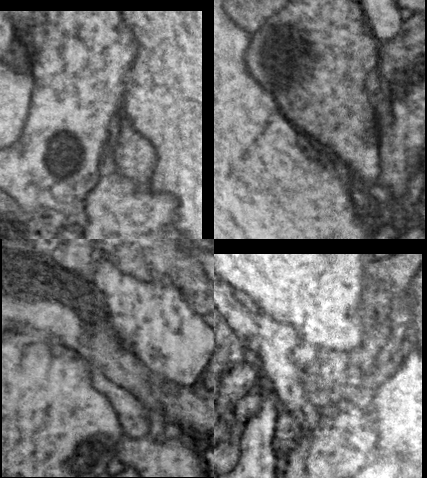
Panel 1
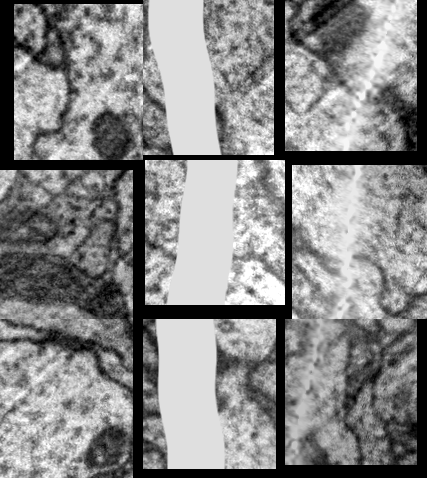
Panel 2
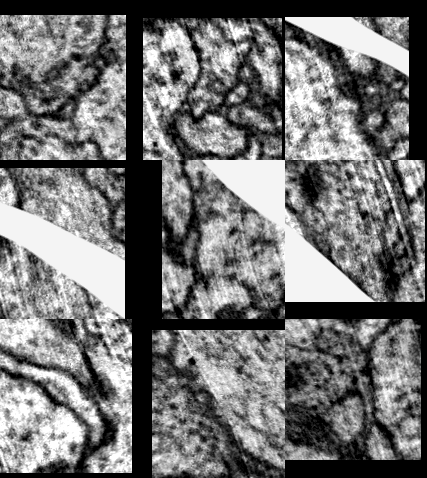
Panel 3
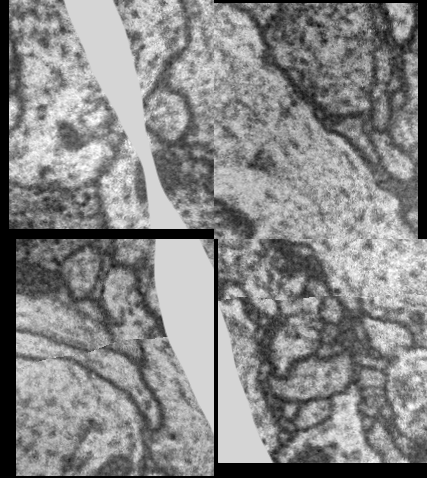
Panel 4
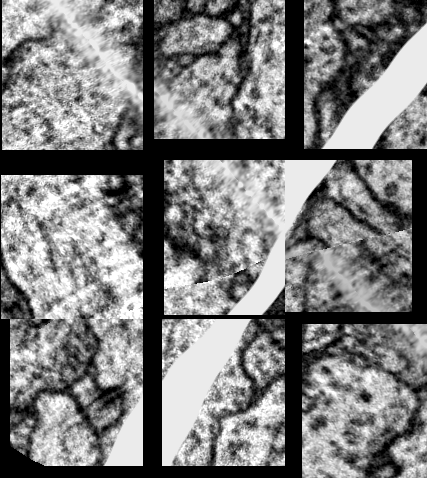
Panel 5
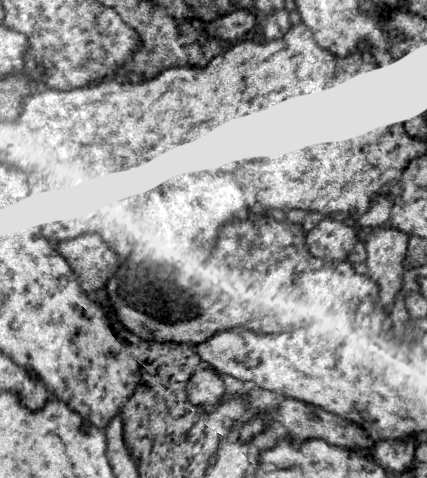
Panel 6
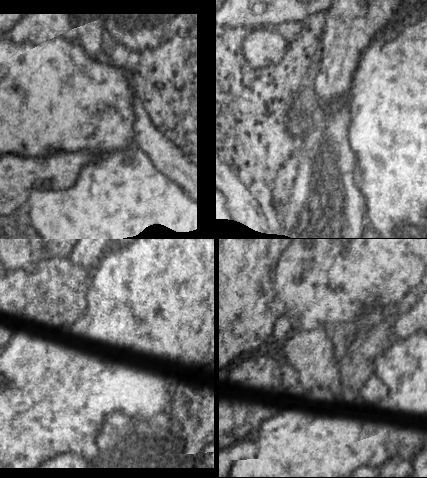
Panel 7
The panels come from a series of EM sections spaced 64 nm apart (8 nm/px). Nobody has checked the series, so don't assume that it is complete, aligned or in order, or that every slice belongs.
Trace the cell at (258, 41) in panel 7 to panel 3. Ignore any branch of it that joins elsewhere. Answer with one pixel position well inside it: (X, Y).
(347, 418)

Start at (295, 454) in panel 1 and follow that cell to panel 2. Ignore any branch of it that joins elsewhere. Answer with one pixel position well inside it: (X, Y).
(377, 450)

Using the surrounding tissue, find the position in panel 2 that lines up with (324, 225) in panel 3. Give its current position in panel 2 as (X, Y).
(355, 60)

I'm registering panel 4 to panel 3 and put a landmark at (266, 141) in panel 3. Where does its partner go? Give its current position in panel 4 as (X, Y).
(363, 373)

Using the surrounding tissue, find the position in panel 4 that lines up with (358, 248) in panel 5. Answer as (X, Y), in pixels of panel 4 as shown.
(66, 285)

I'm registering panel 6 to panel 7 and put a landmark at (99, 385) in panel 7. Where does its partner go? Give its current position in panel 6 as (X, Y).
(144, 204)

